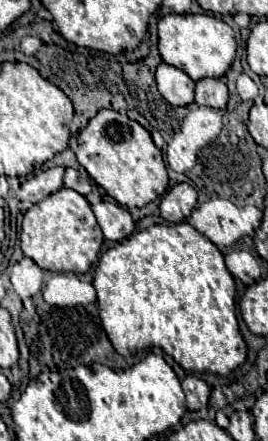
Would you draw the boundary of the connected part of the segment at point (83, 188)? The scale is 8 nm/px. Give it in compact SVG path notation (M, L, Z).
M73 168L65 170L65 186L71 188L71 190L75 190L75 192L79 192L79 194L83 194L83 196L87 196L91 192L91 186L81 182L81 172L73 170Z

